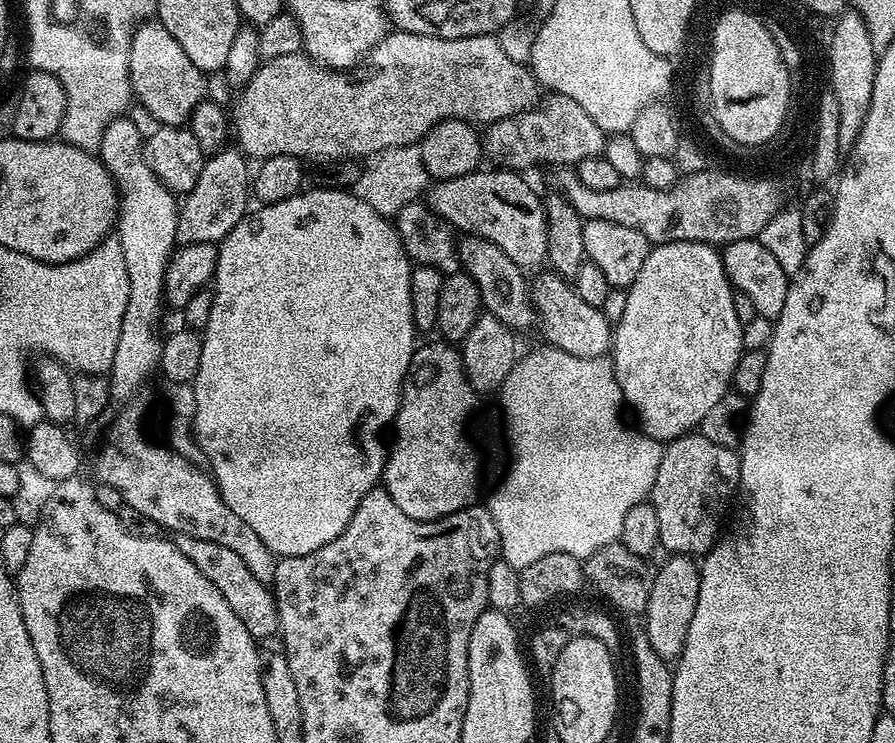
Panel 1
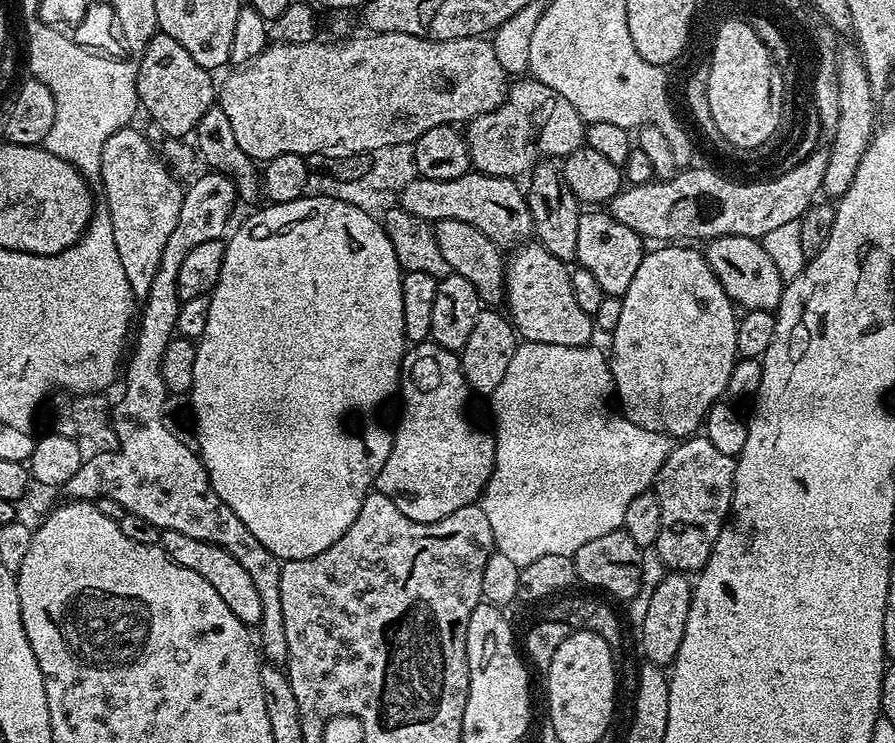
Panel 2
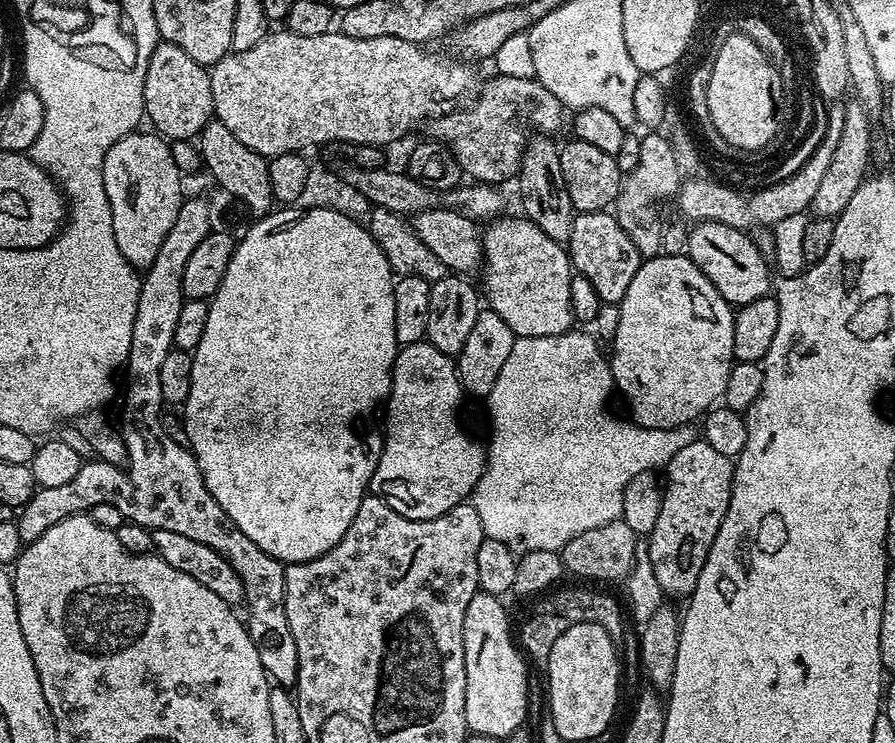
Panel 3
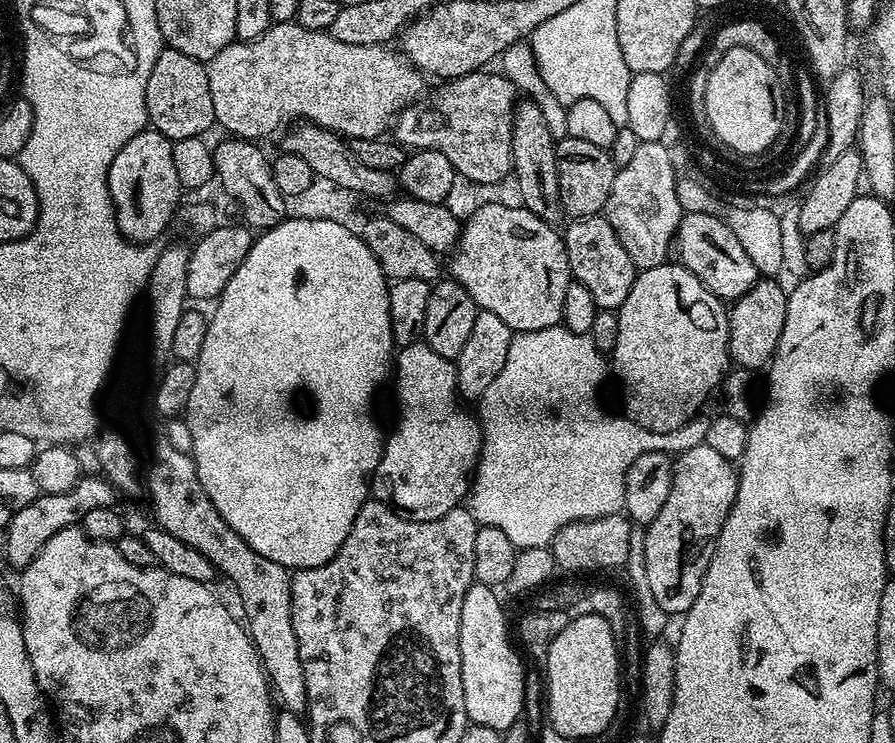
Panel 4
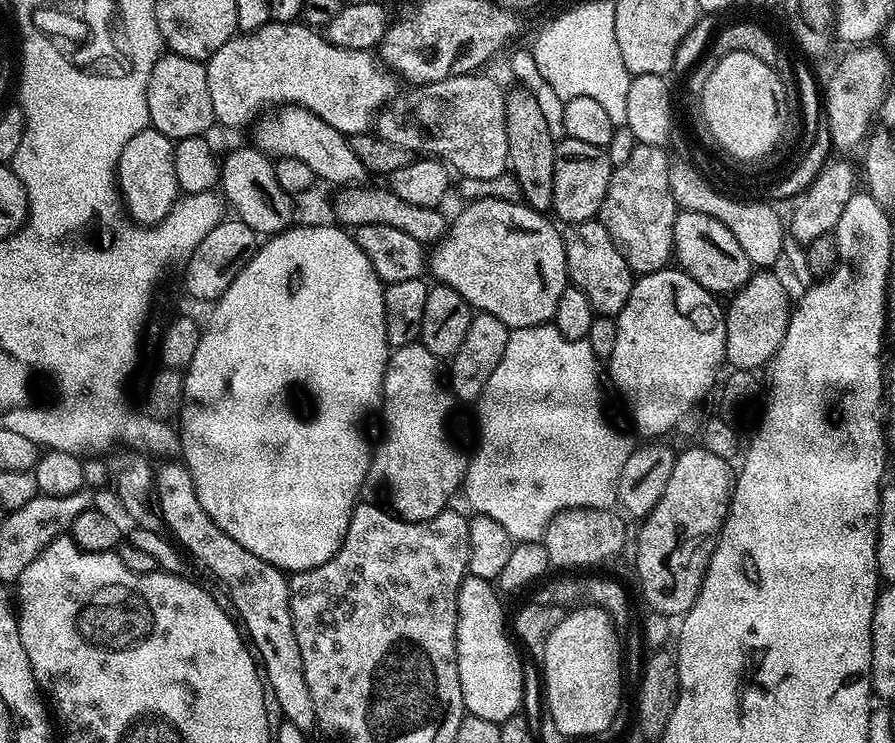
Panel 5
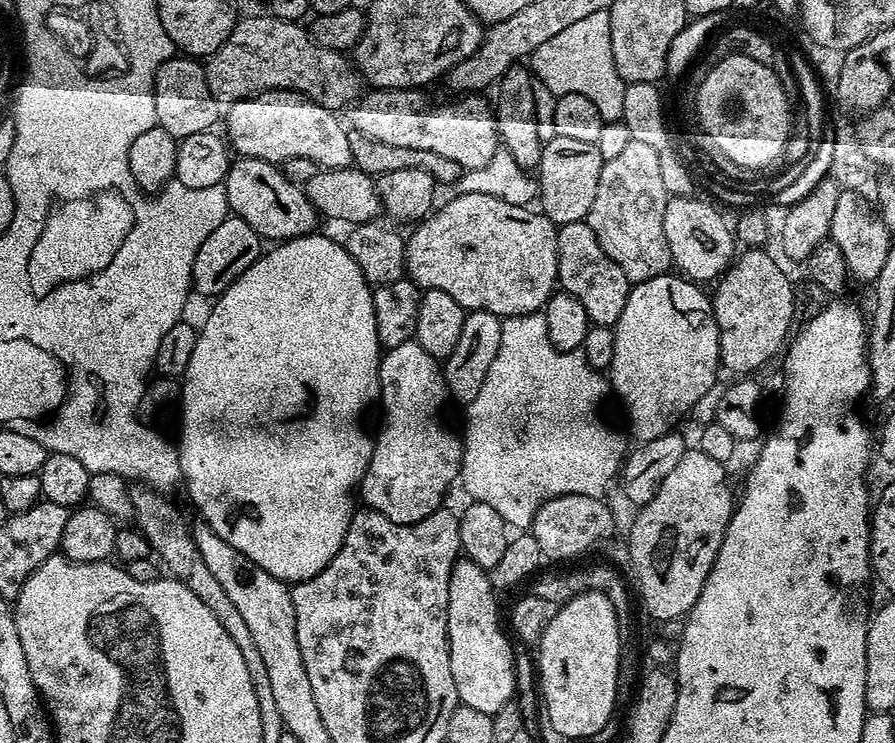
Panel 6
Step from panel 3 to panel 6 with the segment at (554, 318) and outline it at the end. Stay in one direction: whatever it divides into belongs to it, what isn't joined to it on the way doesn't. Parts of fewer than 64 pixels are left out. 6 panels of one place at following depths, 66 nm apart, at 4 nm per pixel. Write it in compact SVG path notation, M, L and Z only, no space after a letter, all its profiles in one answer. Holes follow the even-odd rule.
M462 193L453 195L453 200L449 204L444 204L435 209L431 214L424 217L415 225L416 228L412 232L412 237L407 237L404 249L406 250L406 258L404 259L404 267L406 269L407 279L414 281L416 287L423 290L433 288L434 290L446 290L446 294L450 294L450 298L454 298L454 302L458 302L465 310L475 310L478 312L492 312L495 316L525 316L531 312L538 312L547 304L548 299L552 297L554 289L557 287L558 281L556 271L558 270L558 250L556 249L556 230L557 225L551 224L547 218L539 211L529 210L522 205L511 205L508 202L499 201L498 198L490 197L488 194L480 193Z

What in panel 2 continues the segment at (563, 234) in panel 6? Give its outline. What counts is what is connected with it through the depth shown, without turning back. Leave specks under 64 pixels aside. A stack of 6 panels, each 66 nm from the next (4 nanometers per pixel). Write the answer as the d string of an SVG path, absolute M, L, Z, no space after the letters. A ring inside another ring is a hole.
M584 210L578 218L578 248L575 263L579 267L590 270L594 274L594 279L598 281L598 286L602 286L605 296L623 297L626 290L630 290L630 282L634 282L634 274L638 271L638 266L642 266L642 258L646 251L646 241L630 226L622 226L606 210Z

